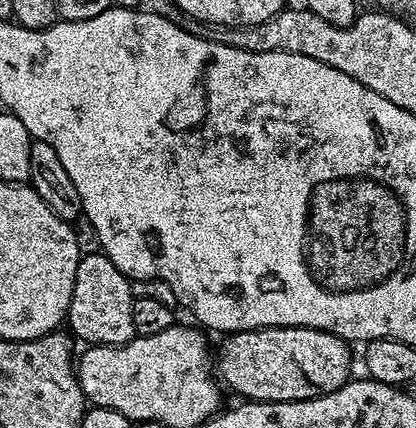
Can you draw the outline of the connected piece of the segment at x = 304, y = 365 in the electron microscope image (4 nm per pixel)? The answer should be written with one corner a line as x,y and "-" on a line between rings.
272,326
262,330
239,330
220,340
221,347
215,350
215,370
220,381
255,402
298,402
318,398
320,394
343,388
351,378
350,343
322,330
306,326

